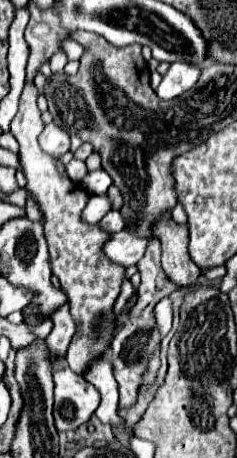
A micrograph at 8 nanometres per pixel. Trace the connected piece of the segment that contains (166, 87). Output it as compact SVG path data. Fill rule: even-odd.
M174 62L168 70L168 74L162 78L162 84L158 86L156 94L162 100L172 100L186 90L190 90L196 80L200 78L202 68L196 64L186 64L186 62Z

